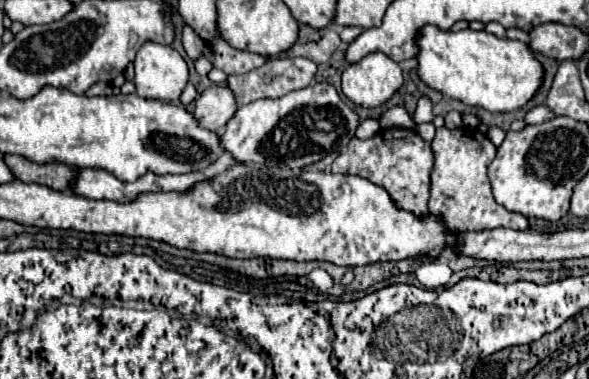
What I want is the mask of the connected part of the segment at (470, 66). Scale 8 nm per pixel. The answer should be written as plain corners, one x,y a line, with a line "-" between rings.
424,27
418,39
418,75
436,91
450,95
470,107
508,113
524,107
544,83
544,67
534,51
522,41
498,39
486,31
464,29
458,33

